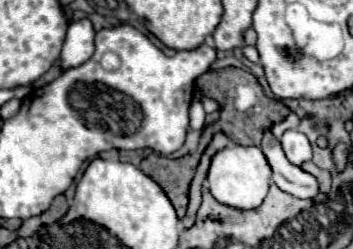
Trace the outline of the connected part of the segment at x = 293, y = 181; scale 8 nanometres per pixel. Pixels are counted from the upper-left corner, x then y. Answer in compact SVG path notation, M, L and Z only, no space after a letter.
M271 132L263 134L261 150L263 150L263 154L265 154L265 158L267 158L269 166L271 166L275 184L283 192L293 194L295 198L313 198L313 196L317 196L317 192L319 192L317 180L311 174L303 172L299 166L293 166L285 158L279 140Z

